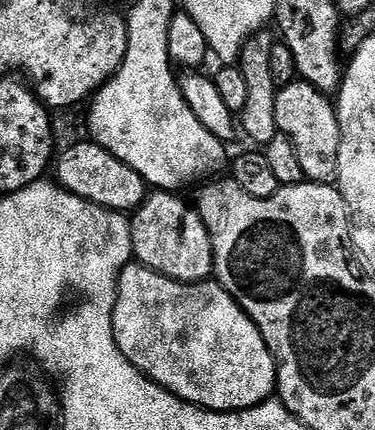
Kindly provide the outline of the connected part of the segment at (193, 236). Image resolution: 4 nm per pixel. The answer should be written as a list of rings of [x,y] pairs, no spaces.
[[[155,191],[148,196],[143,205],[134,210],[131,222],[131,252],[138,264],[157,271],[174,281],[205,281],[214,274],[215,256],[213,243],[198,208],[186,205],[182,196],[171,191]]]

